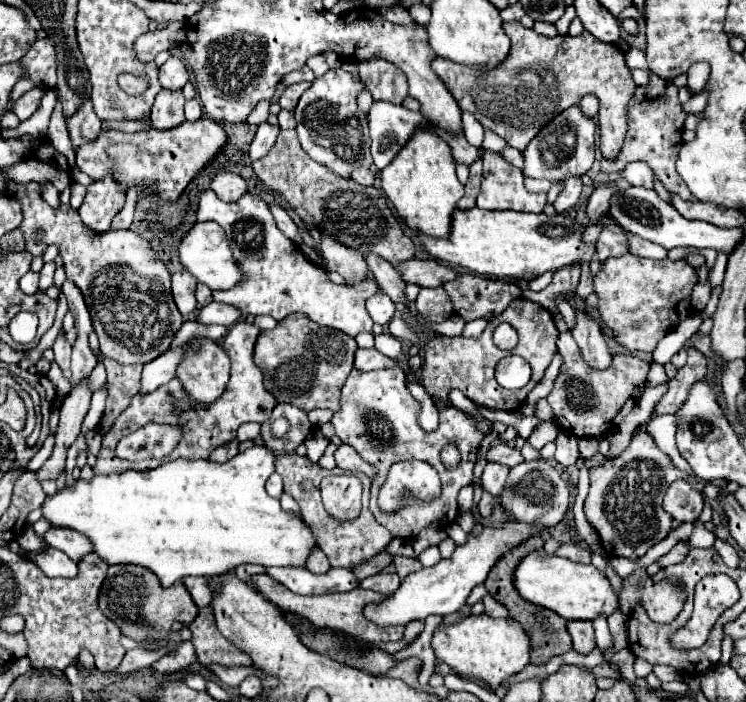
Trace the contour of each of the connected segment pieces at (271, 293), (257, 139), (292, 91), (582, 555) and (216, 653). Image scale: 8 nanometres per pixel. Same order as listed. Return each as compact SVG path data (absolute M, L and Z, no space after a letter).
M208 188L200 196L196 218L200 222L214 220L224 228L234 260L244 276L244 280L230 290L214 290L214 302L230 304L244 316L270 314L280 320L292 312L302 312L316 324L342 330L346 334L360 334L360 330L372 332L374 322L366 312L364 300L376 292L376 284L370 278L358 286L340 286L328 280L320 266L310 264L304 254L294 254L296 246L278 230L262 198L246 192L238 202L224 202L214 190Z
M268 122L260 124L258 130L256 130L256 136L254 136L254 140L252 140L252 144L248 146L248 156L250 156L250 160L262 158L262 156L274 146L274 140L276 140L278 132L280 132L280 128L272 126L272 124L268 124Z
M298 82L298 84L288 86L288 88L282 92L282 96L278 98L280 108L282 108L282 110L294 110L296 104L298 104L298 100L300 100L300 96L302 96L302 92L304 92L306 88L310 88L310 82Z
M562 544L562 546L556 550L556 554L558 554L558 556L566 556L568 560L578 562L578 564L590 564L590 560L592 560L590 550L580 548L580 546L574 546L574 544Z
M210 606L202 608L188 628L192 632L196 658L202 666L240 666L240 662L250 662L250 656L238 652L226 638L222 638L222 634L216 628L214 612Z

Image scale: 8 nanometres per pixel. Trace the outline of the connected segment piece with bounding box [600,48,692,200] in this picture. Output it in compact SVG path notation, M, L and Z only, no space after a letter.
M630 48L626 52L626 64L630 68L646 70L650 80L648 80L648 84L638 86L634 96L628 102L628 130L626 130L622 150L618 152L618 156L614 160L602 158L600 170L604 174L616 174L622 170L624 164L628 164L632 160L644 160L644 162L648 162L648 166L652 168L656 178L666 186L668 192L674 192L680 198L690 200L692 192L686 188L684 180L676 172L676 158L678 158L678 152L684 144L682 142L682 130L684 130L684 120L686 120L686 112L682 110L682 104L678 100L678 86L672 80L664 80L664 78L660 78L648 70L644 50Z

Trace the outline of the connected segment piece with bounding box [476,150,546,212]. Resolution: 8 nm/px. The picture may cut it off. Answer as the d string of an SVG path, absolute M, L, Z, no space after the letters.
M486 150L482 188L476 206L484 210L542 212L546 194L530 194L524 188L522 170L512 166L500 152Z

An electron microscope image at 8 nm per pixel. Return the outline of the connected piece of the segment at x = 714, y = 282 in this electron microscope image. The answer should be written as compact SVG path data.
M719 252L717 254L715 265L711 268L709 272L709 282L712 290L714 290L718 285L723 282L727 262L728 255L724 252Z

